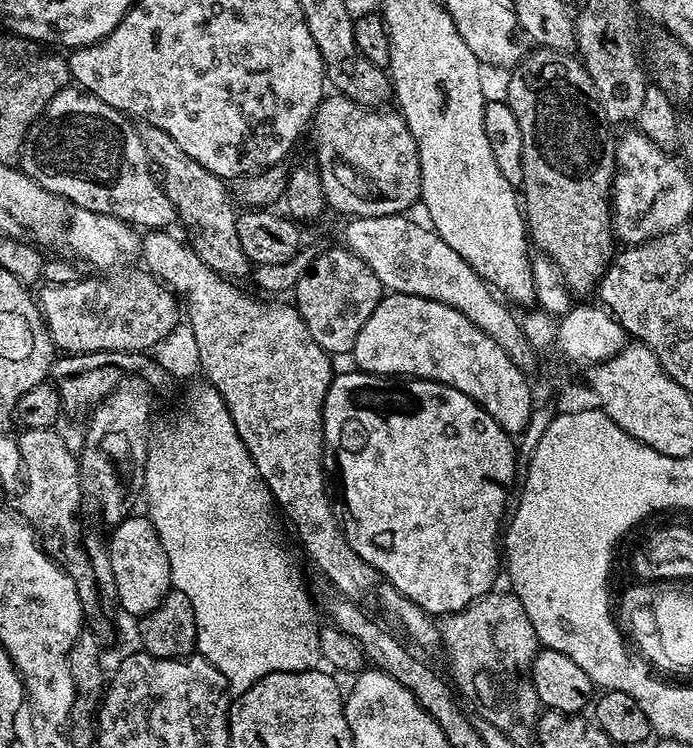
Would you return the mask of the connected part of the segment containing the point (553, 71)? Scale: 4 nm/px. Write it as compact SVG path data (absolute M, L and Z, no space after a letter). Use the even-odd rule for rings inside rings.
M537 47L523 57L515 68L511 69L512 77L508 87L508 105L514 110L514 118L518 118L518 126L522 130L522 166L524 167L525 181L522 185L522 208L526 213L526 232L531 243L536 244L541 253L546 255L556 264L564 276L565 286L573 297L588 296L600 287L600 277L612 265L612 258L618 251L618 240L614 235L614 209L612 202L612 182L616 179L616 142L617 137L612 136L613 129L600 111L600 99L596 93L594 82L585 70L583 63L575 55L568 52L556 52L552 48Z

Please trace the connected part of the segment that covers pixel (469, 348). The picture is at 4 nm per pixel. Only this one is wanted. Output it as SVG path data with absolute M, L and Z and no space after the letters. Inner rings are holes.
M396 292L385 295L378 302L374 314L370 314L370 318L366 318L366 326L362 326L362 330L358 330L358 338L354 342L350 356L351 359L356 359L355 367L361 372L371 372L377 376L387 376L389 378L436 380L439 384L449 384L454 390L462 390L462 394L466 394L478 406L485 408L490 414L490 418L494 418L494 422L498 422L498 426L502 426L502 430L506 433L523 433L527 423L530 422L532 412L531 383L525 371L516 366L504 352L503 348L496 345L482 329L468 321L456 308L452 308L450 305L443 304L440 301L427 300L426 297L407 296L405 293Z

